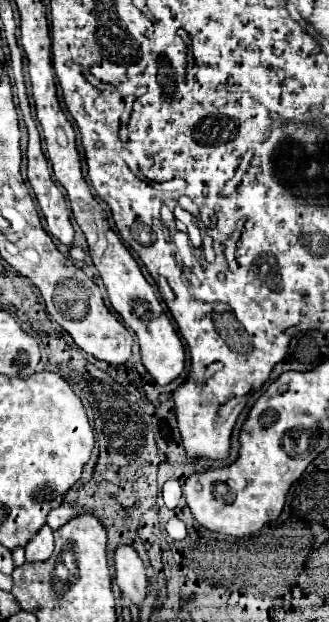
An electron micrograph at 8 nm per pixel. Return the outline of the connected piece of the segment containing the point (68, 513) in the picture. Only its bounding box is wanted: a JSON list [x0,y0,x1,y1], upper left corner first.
[47,504,73,530]

